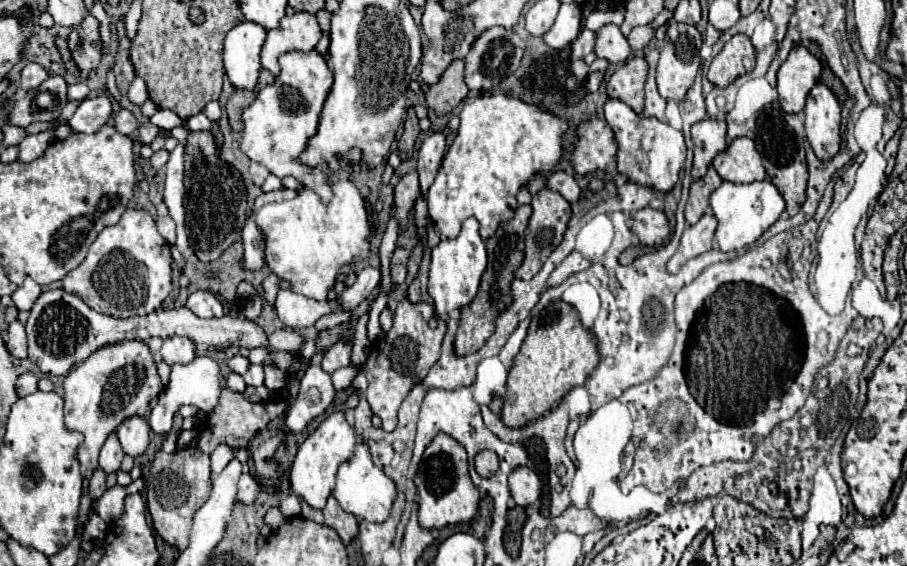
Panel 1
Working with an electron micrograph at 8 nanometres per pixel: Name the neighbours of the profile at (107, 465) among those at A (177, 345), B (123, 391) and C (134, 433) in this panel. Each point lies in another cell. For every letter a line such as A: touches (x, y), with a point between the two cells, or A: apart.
A: apart
B: touches (102, 445)
C: touches (120, 443)

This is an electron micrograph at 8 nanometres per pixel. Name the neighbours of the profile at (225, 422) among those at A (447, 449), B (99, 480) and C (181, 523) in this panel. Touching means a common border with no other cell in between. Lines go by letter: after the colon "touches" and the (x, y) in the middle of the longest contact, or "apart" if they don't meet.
A: apart
B: apart
C: touches (201, 450)

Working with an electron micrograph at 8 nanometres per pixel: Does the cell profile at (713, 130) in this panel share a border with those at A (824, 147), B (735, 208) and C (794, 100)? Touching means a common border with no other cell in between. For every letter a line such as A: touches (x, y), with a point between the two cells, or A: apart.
A: apart
B: apart
C: apart

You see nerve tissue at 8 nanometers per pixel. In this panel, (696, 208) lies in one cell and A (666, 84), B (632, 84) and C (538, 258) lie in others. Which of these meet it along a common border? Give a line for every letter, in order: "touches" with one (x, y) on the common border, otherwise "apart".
A: apart
B: apart
C: apart

